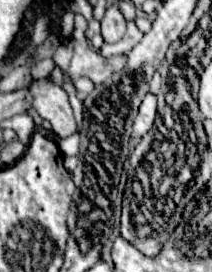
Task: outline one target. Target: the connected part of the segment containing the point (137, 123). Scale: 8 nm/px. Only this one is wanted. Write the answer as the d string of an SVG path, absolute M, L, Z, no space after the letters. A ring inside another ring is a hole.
M148 93L140 105L136 119L134 119L134 135L142 137L152 127L154 119L156 119L156 95Z

